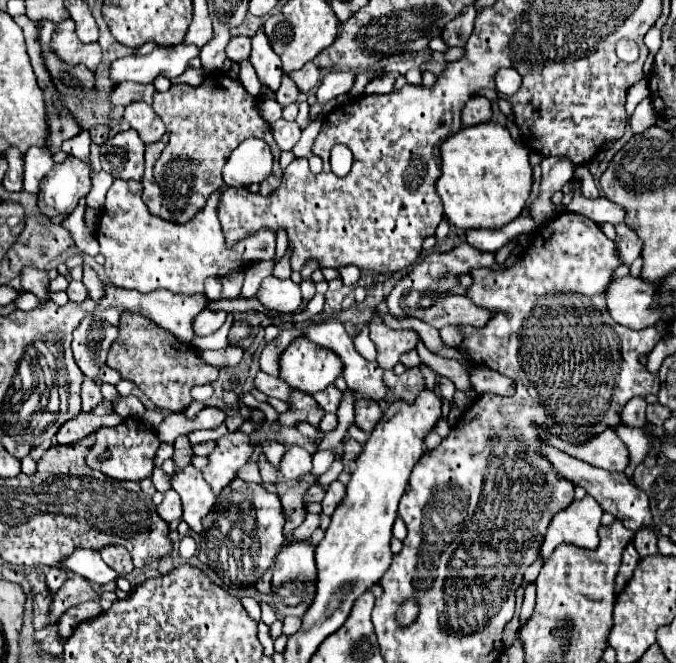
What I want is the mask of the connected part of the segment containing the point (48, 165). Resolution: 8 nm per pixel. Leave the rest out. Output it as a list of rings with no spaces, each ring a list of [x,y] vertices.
[[[33,145],[33,149],[29,149],[29,153],[25,153],[25,191],[27,193],[35,193],[39,191],[41,179],[49,173],[49,169],[53,169],[55,161],[53,161],[53,153],[49,147],[45,149],[37,149]]]

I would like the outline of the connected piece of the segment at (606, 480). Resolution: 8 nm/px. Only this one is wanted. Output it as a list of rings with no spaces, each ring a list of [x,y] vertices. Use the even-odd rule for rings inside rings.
[[[541,443],[541,453],[545,453],[545,459],[553,465],[553,469],[557,469],[557,473],[559,473],[561,477],[565,477],[567,481],[571,481],[573,485],[583,487],[583,489],[587,491],[587,495],[595,497],[595,501],[603,507],[603,511],[611,513],[611,515],[613,515],[615,519],[619,519],[627,529],[637,531],[637,529],[641,529],[641,527],[645,527],[645,525],[651,525],[651,527],[653,527],[647,495],[645,495],[641,489],[637,489],[637,487],[627,479],[625,473],[609,473],[609,471],[605,471],[605,469],[597,469],[597,467],[593,467],[593,465],[589,465],[589,463],[585,463],[585,461],[579,461],[579,459],[575,459],[575,457],[571,457],[571,455],[567,455],[567,453],[551,447],[551,445],[545,445],[545,443]]]

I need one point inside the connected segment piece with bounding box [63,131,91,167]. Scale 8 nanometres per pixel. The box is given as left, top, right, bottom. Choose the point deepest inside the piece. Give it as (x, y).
(78, 146)

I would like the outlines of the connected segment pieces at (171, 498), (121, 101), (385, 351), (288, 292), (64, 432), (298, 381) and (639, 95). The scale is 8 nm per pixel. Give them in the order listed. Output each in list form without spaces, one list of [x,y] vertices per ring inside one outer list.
[[[169,489],[163,495],[163,501],[157,505],[157,515],[161,519],[165,519],[167,523],[171,523],[175,519],[181,519],[181,499],[173,489]]]
[[[121,83],[121,85],[115,85],[115,87],[109,91],[109,103],[111,103],[113,107],[117,107],[117,105],[129,105],[131,101],[151,103],[153,91],[155,91],[153,85]]]
[[[381,317],[369,321],[369,337],[377,347],[377,363],[381,369],[389,371],[399,363],[399,357],[411,349],[415,349],[419,335],[413,329],[393,331],[389,329]]]
[[[267,277],[263,279],[257,299],[265,309],[277,311],[277,313],[291,313],[301,305],[301,293],[299,285],[295,285],[291,279],[277,279],[277,277]]]
[[[115,411],[109,413],[109,415],[103,415],[103,417],[99,417],[95,413],[79,413],[77,417],[69,419],[65,425],[61,425],[61,429],[57,431],[57,443],[63,443],[63,445],[75,443],[81,437],[89,435],[91,431],[97,431],[101,425],[115,427],[121,421],[123,419],[119,419],[119,415]]]
[[[307,337],[293,341],[279,357],[279,377],[297,391],[317,393],[341,375],[341,361],[329,349],[313,345]]]
[[[641,79],[637,85],[633,85],[631,89],[629,89],[629,93],[627,93],[627,105],[625,105],[625,109],[627,109],[627,113],[631,115],[633,113],[633,109],[635,109],[635,105],[641,101],[641,99],[645,99],[649,95],[649,83],[647,83],[647,79]]]

